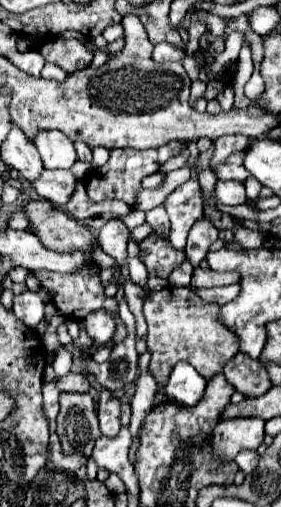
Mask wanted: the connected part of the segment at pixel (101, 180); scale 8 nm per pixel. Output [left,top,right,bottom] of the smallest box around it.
[85,141,184,205]

